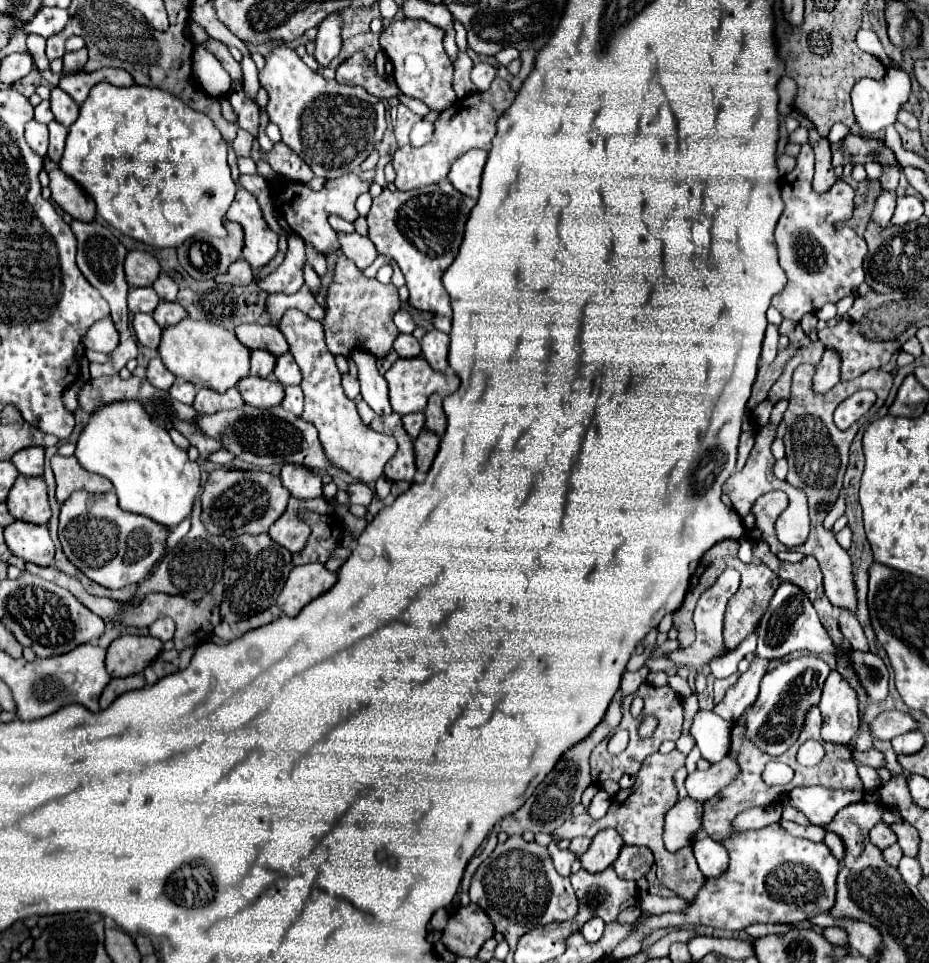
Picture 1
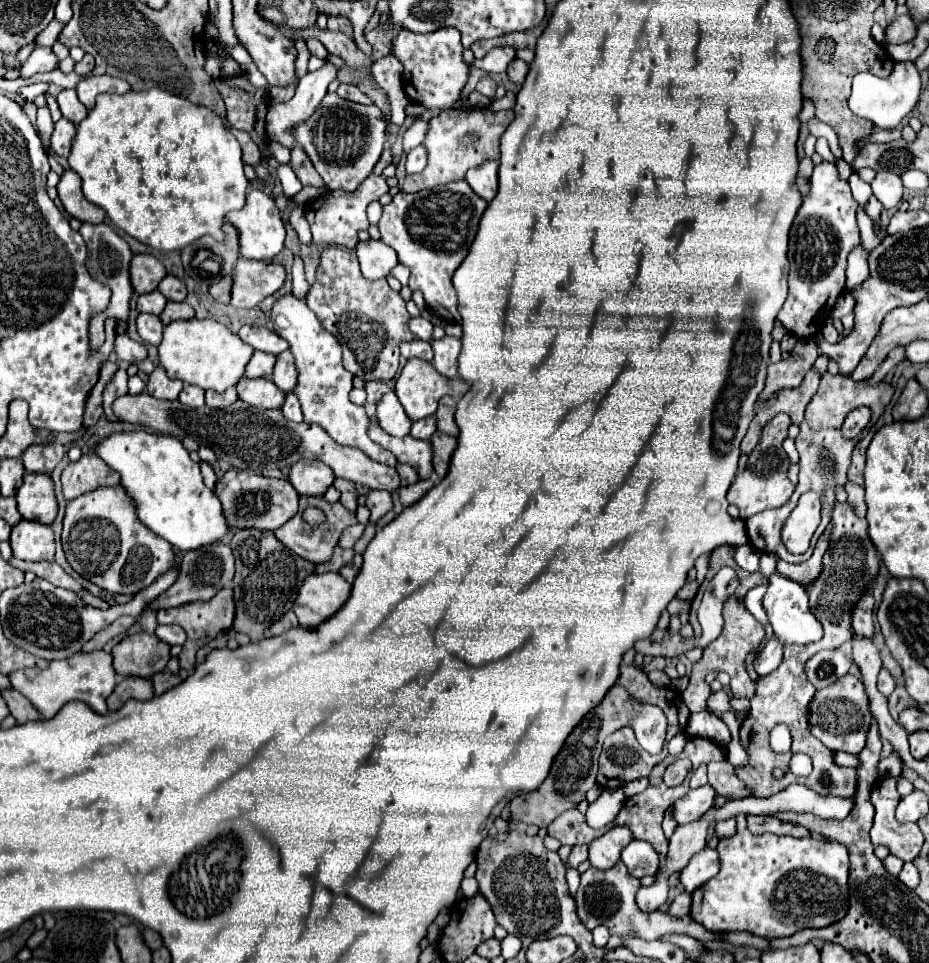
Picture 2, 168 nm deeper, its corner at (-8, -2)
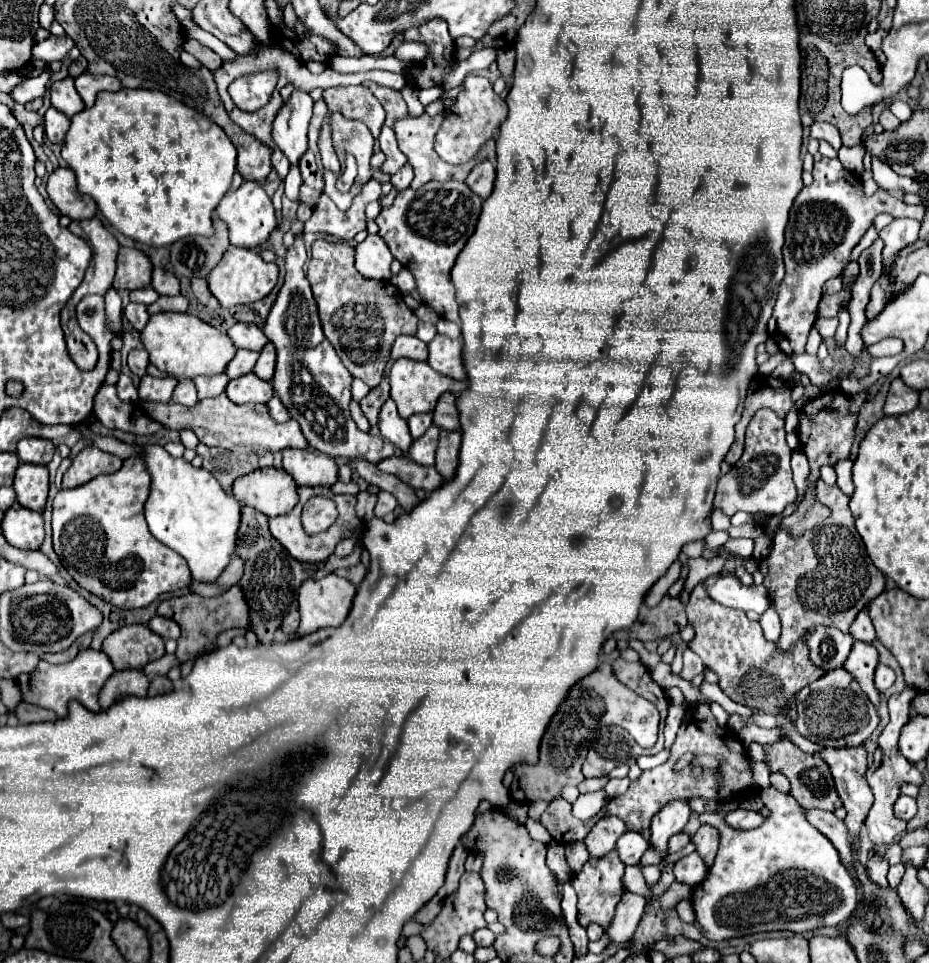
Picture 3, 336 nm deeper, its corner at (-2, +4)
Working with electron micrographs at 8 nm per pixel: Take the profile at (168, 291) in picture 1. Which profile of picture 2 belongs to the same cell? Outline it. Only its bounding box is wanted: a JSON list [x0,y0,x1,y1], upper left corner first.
[158,275,186,301]

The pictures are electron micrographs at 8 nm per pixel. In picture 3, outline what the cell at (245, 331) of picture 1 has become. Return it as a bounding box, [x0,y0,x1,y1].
[228,323,268,351]

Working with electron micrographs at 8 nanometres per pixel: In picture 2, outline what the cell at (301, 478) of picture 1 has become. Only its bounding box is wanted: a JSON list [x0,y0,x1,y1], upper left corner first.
[288,459,336,495]

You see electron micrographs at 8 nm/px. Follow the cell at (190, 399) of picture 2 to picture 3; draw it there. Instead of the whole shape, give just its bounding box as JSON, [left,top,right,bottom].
[172,379,196,407]

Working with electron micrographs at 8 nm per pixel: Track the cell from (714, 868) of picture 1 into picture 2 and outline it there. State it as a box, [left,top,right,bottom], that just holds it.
[680,849,720,893]

